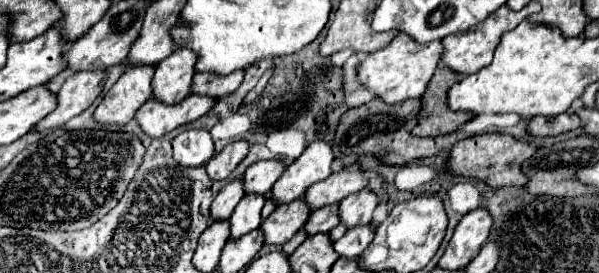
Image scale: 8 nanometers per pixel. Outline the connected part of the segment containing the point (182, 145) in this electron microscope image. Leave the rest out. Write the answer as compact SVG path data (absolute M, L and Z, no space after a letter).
M185 130L173 138L173 158L179 166L199 168L213 154L213 140L207 130Z

